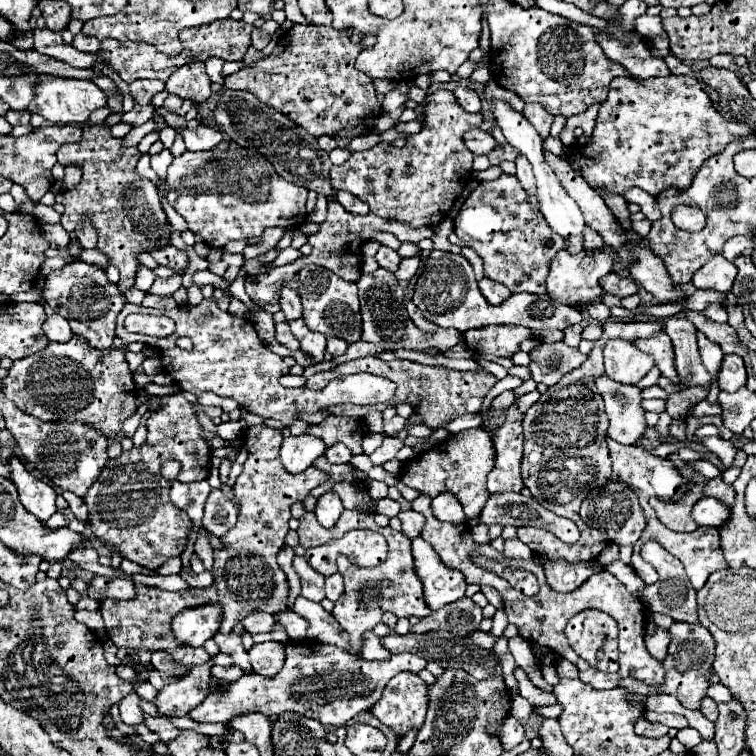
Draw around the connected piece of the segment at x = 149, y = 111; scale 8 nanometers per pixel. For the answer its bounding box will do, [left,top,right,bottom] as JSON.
[123,104,155,126]

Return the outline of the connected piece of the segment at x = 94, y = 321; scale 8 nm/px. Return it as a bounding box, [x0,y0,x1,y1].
[43,260,127,350]

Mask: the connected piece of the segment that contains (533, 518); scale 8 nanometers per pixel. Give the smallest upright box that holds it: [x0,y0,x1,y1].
[481,492,579,544]

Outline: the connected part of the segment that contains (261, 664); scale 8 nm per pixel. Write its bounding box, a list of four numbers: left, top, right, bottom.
[249,642,285,676]

